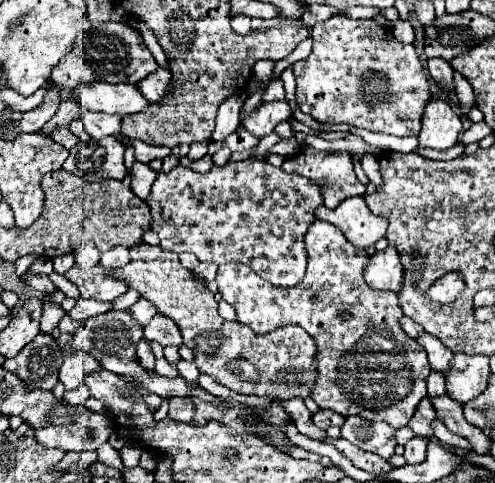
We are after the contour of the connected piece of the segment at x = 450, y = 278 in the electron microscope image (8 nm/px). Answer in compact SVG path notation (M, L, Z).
M449 271L443 275L443 279L437 279L429 289L427 289L427 299L435 303L451 303L455 297L459 297L465 289L463 275L459 271Z

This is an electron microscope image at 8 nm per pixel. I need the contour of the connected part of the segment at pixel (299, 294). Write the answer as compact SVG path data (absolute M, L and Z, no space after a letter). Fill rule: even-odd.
M315 219L305 233L305 249L309 257L307 273L303 277L305 285L299 287L275 287L261 279L251 267L245 263L223 263L217 271L217 285L221 297L235 307L237 321L251 327L253 333L271 333L285 325L301 325L315 341L317 355L317 379L311 389L311 397L319 407L333 409L341 415L361 415L369 421L385 421L391 427L399 429L409 423L419 401L427 395L425 379L431 373L427 351L419 347L415 339L411 339L401 329L403 311L399 307L399 297L393 291L373 291L367 287L363 279L363 271L369 263L369 255L365 249L347 243L343 231L333 223L323 223ZM369 331L377 331L377 339L363 339Z

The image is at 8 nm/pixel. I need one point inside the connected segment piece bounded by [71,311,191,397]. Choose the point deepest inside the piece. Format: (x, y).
(111, 337)

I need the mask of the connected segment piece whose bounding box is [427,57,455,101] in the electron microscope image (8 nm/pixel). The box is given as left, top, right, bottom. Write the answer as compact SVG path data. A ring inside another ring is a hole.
M433 57L427 61L427 67L429 67L429 73L435 81L443 83L449 87L449 97L455 101L455 87L453 87L453 67L449 67L447 61L439 59L439 57Z

